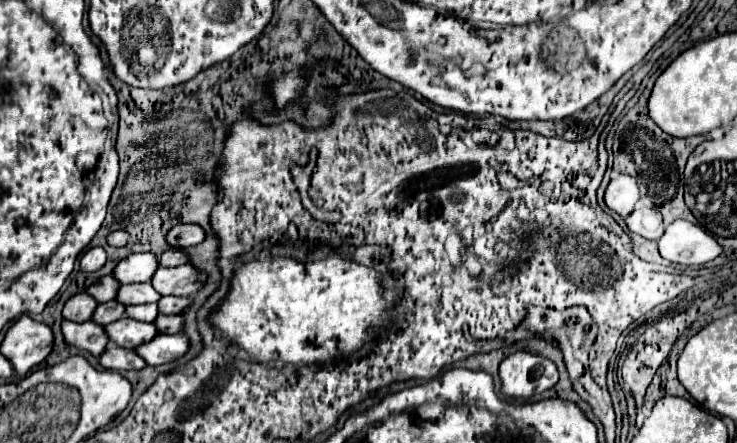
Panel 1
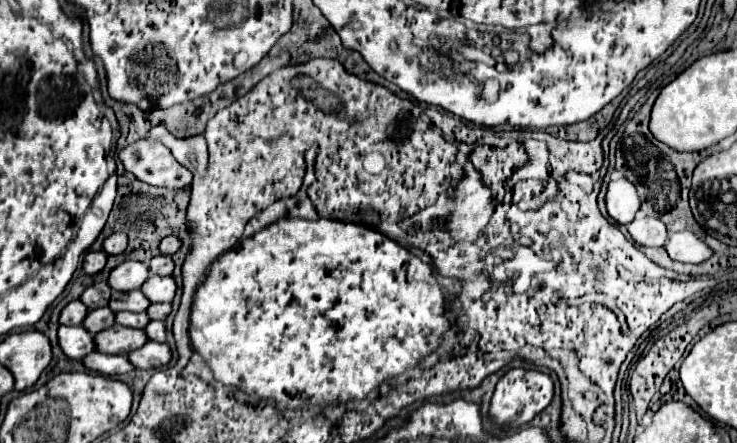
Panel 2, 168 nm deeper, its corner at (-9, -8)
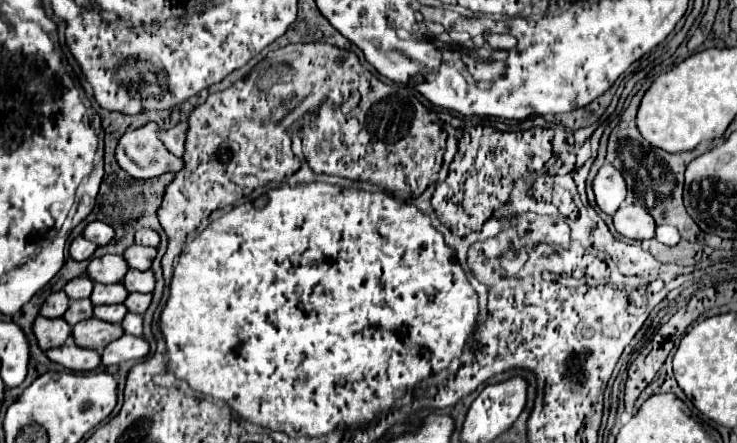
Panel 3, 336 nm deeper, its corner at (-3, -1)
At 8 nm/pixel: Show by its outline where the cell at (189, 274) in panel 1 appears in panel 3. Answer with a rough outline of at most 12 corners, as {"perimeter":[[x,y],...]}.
{"perimeter":[[129,269],[123,285],[129,293],[151,293],[151,271]]}

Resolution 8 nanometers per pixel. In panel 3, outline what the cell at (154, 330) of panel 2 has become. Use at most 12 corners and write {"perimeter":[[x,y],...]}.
{"perimeter":[[127,313],[121,327],[139,337],[143,333],[141,315]]}

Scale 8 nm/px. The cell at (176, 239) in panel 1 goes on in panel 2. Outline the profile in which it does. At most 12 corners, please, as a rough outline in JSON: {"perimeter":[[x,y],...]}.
{"perimeter":[[167,236],[159,246],[161,254],[175,254],[181,248],[177,236]]}

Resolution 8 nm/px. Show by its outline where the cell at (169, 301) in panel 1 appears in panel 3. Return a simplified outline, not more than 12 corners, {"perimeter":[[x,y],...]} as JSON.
{"perimeter":[[129,293],[125,301],[129,313],[145,313],[151,295]]}

